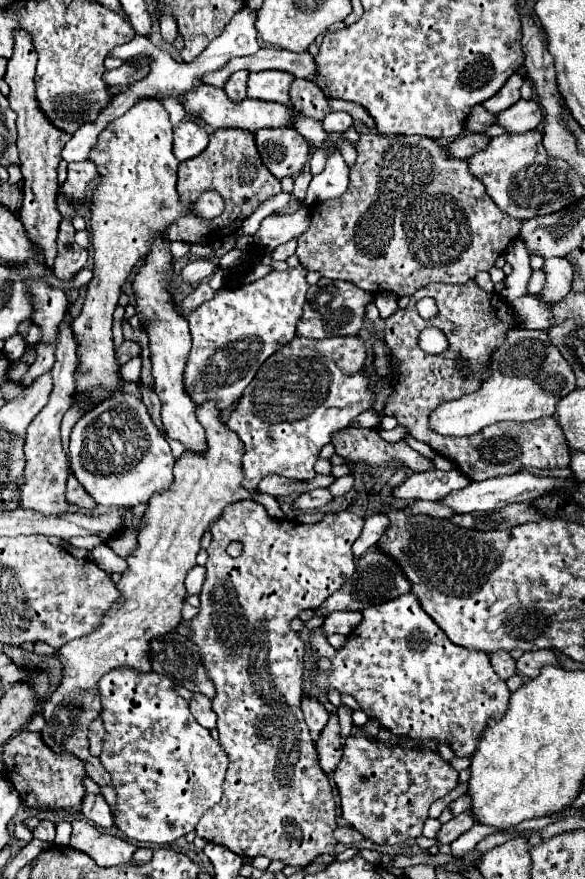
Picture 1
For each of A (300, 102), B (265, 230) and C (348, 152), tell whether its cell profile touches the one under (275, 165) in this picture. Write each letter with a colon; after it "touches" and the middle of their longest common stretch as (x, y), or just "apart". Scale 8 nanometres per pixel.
A: apart
B: apart
C: apart

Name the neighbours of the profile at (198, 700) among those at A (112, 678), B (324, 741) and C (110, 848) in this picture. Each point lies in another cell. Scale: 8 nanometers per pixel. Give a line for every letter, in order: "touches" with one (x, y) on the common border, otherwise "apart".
A: touches (195, 718)
B: apart
C: apart

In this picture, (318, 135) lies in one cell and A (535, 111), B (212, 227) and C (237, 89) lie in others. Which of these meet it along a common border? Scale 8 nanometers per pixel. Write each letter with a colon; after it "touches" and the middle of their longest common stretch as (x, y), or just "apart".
A: apart
B: apart
C: apart

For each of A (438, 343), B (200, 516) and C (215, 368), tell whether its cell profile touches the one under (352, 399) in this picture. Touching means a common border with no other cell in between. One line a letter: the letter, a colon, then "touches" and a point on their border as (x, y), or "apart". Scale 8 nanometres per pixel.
A: apart
B: touches (242, 458)
C: touches (264, 362)

